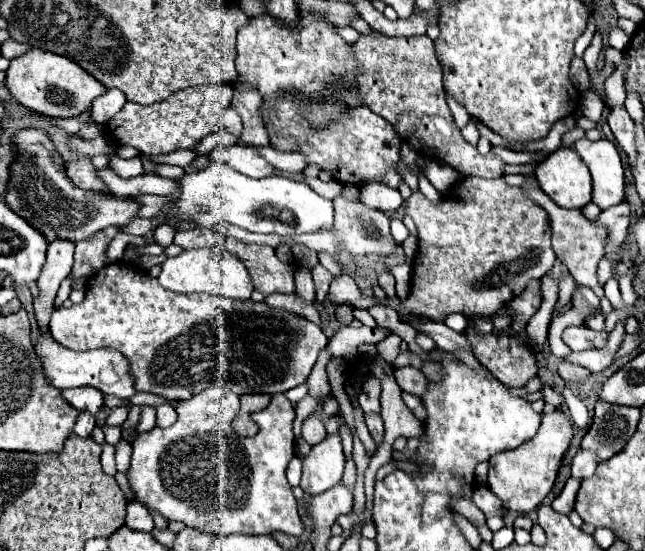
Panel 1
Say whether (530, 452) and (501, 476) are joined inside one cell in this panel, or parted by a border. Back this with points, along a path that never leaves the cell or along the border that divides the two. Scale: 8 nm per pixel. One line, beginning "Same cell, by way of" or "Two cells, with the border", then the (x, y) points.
Same cell, by way of (519, 470)

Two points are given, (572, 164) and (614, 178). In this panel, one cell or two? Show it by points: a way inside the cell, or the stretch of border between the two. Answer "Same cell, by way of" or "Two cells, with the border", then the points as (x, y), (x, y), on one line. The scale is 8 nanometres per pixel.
Two cells, with the border (573, 147), (590, 169), (593, 184), (592, 201)

